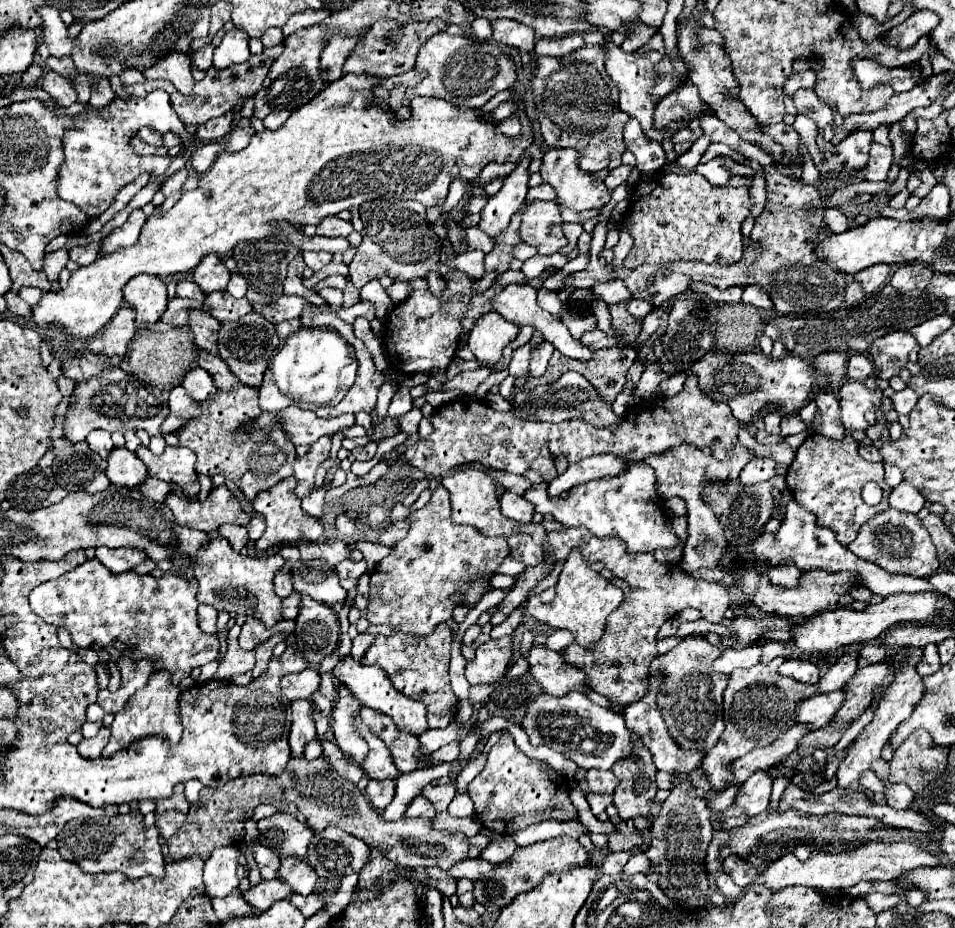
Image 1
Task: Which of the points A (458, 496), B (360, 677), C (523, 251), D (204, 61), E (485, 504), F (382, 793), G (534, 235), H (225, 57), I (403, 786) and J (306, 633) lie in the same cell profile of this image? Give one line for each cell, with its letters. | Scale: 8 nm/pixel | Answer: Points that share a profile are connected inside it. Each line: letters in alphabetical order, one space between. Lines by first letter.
A E
B
C
D
F
G
H
I
J

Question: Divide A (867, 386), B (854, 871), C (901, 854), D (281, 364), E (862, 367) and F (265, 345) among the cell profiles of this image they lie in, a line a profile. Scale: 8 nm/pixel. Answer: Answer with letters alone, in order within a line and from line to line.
A
B C
D
E
F

